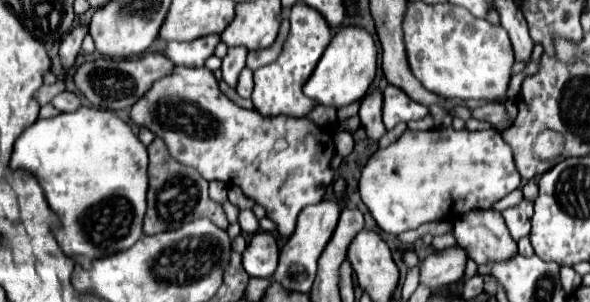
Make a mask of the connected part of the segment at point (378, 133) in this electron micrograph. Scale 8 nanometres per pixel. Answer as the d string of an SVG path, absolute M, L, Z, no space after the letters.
M374 89L372 93L368 93L362 99L358 117L360 117L362 125L366 127L370 139L378 141L386 133L386 127L382 125L382 93L380 93L380 89Z

